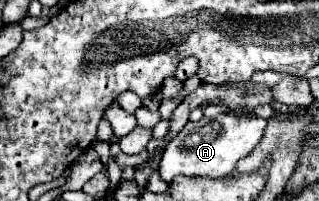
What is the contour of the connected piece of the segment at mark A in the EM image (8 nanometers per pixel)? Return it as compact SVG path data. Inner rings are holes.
M234 112L216 114L216 118L202 118L198 122L188 122L182 132L166 146L164 156L160 160L160 174L170 184L178 174L184 176L206 176L206 178L224 178L228 176L236 162L248 156L254 146L260 142L266 120L254 114L242 112L236 116Z

